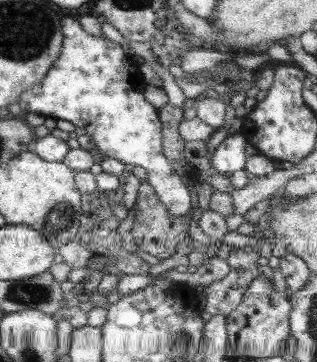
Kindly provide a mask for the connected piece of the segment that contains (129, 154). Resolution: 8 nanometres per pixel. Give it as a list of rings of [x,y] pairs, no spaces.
[[[64,17],[63,43],[59,57],[38,83],[20,95],[18,105],[23,115],[34,113],[34,115],[42,115],[54,120],[62,119],[84,130],[86,135],[92,137],[96,156],[99,159],[110,158],[120,161],[127,168],[138,166],[144,169],[148,174],[145,181],[152,193],[160,200],[160,205],[165,207],[169,218],[183,220],[192,211],[190,192],[181,183],[162,153],[162,124],[159,120],[159,112],[154,105],[144,101],[142,91],[145,89],[142,77],[138,73],[138,64],[122,51],[120,45],[110,40],[106,41],[106,38],[86,35],[76,21],[72,21],[70,17]]]

